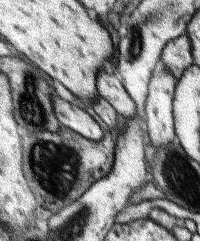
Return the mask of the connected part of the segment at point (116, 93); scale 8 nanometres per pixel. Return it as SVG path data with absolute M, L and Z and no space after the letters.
M103 71L103 73L99 73L98 79L97 87L99 87L100 97L111 103L117 113L127 119L137 115L136 103L127 94L121 81L114 74L109 75L109 73Z

